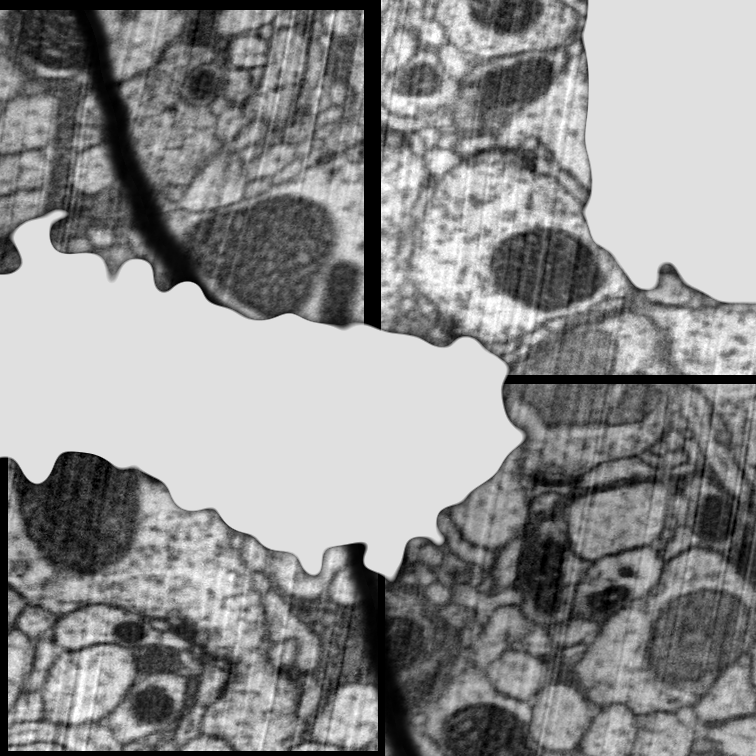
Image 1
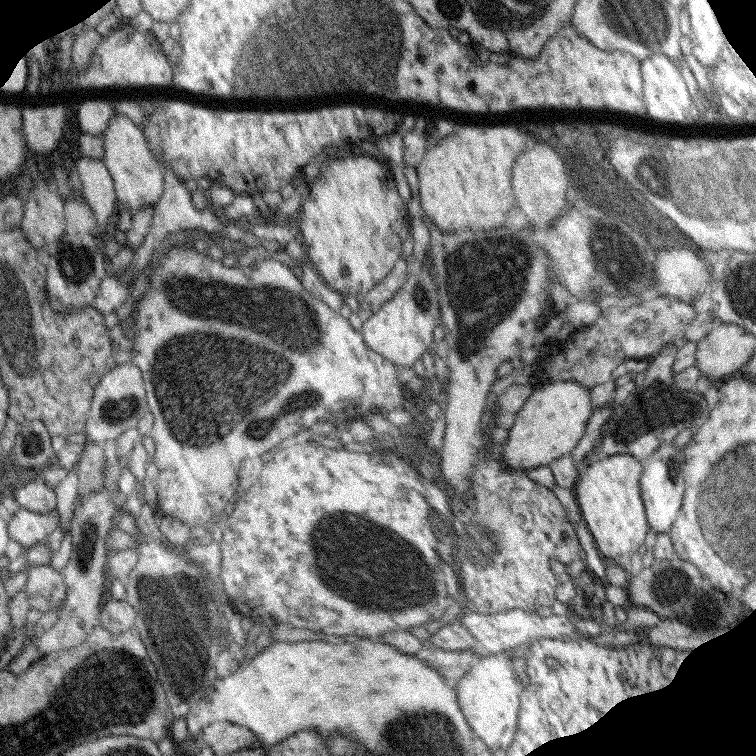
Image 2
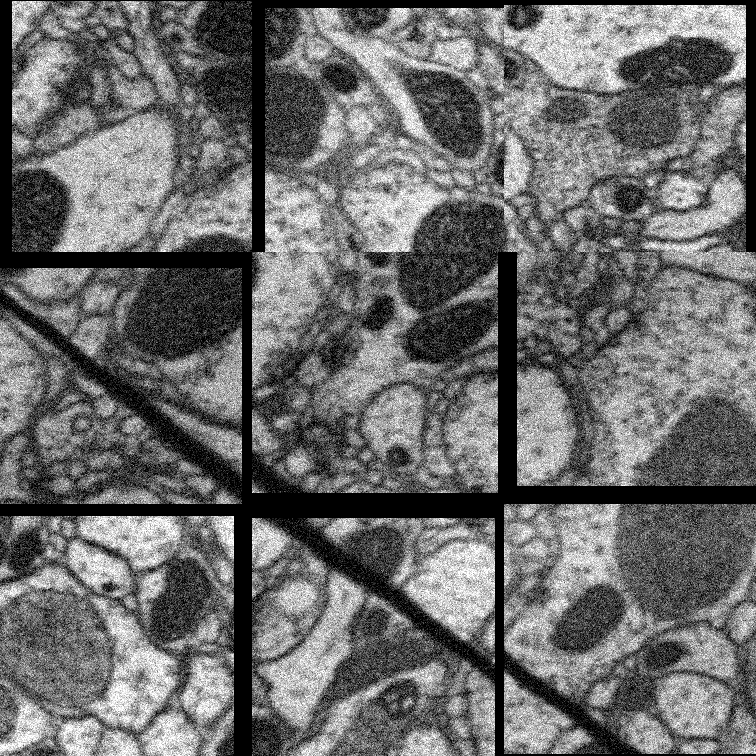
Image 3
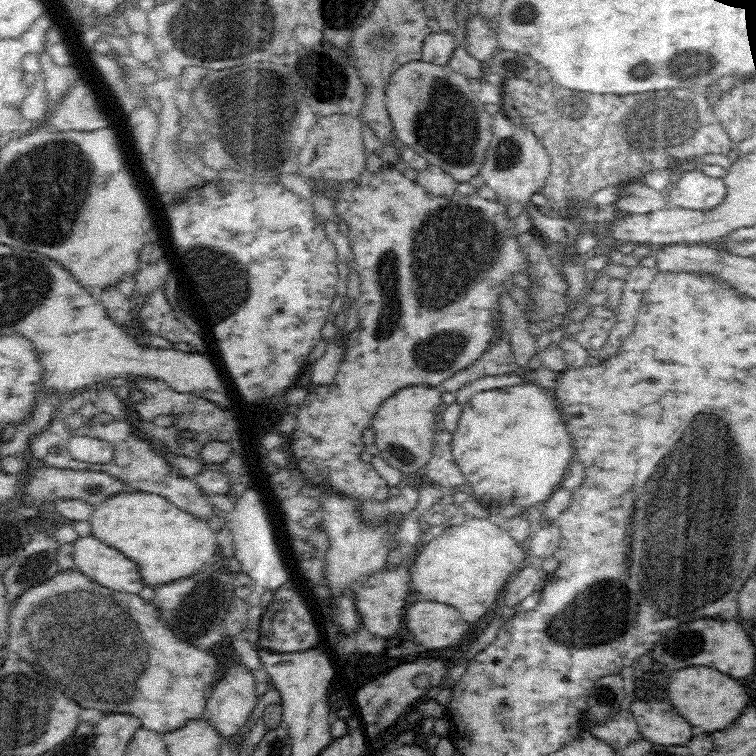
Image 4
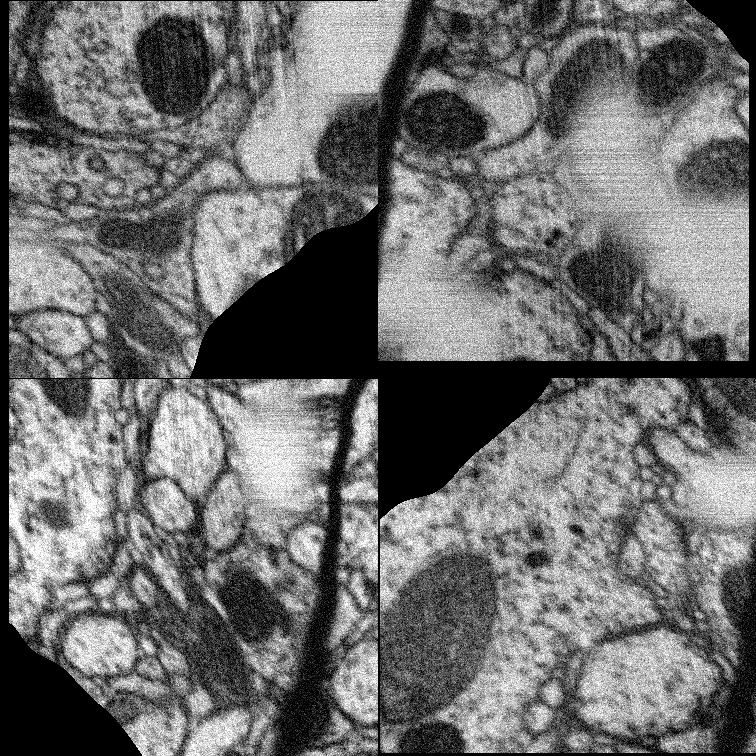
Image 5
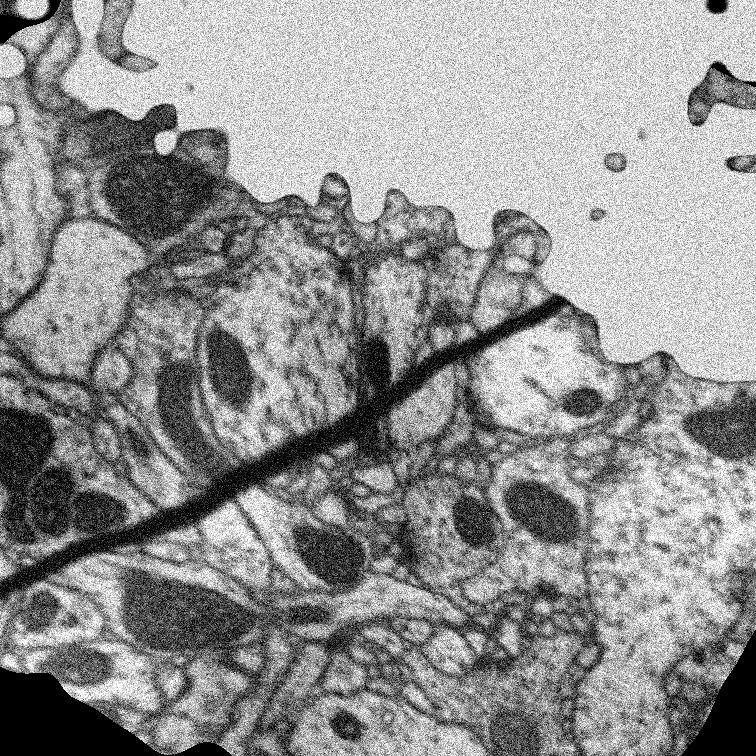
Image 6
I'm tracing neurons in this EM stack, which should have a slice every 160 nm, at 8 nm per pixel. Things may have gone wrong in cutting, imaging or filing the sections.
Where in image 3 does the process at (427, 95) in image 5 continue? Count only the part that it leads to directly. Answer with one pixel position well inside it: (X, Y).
(441, 109)

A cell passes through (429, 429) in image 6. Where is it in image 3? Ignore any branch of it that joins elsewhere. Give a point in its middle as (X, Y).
(394, 423)

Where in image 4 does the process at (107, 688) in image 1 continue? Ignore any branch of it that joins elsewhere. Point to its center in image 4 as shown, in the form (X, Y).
(712, 702)

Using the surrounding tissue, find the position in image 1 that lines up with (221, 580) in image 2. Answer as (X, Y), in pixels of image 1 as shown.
(475, 153)

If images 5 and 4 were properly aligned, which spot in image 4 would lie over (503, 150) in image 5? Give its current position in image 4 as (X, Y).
(400, 136)

